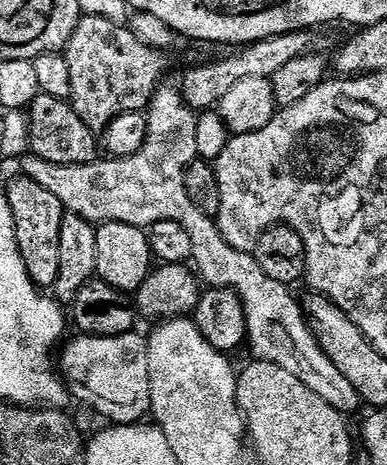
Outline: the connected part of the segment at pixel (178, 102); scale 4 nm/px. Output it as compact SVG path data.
M169 83L162 84L158 89L157 94L153 96L153 101L149 104L147 110L149 122L147 123L147 139L143 143L143 147L139 147L139 151L135 151L135 155L130 157L113 157L104 161L98 159L87 163L86 165L60 165L59 163L47 163L43 159L32 155L26 155L20 158L19 165L21 165L20 172L26 177L35 179L35 183L39 183L39 187L44 187L47 191L51 191L51 195L55 195L55 199L59 199L59 203L64 207L66 213L74 213L83 219L92 221L94 223L104 223L107 221L114 221L115 223L131 223L132 225L139 225L148 227L159 223L160 221L178 221L183 223L183 227L187 230L187 235L191 235L191 247L193 248L192 264L195 266L196 272L199 274L200 280L206 286L215 289L233 289L239 295L239 299L243 303L243 311L247 311L247 349L253 352L252 356L259 361L266 361L267 363L275 363L275 367L283 367L283 371L291 371L291 375L295 375L295 379L299 379L299 383L304 383L306 387L311 387L311 391L315 391L315 395L319 395L319 399L327 399L327 403L331 403L331 407L335 407L346 415L352 415L357 408L362 408L363 402L359 391L355 391L355 387L351 387L351 382L343 379L343 375L339 371L339 367L335 367L335 363L331 363L331 359L327 359L327 355L323 351L323 347L319 347L317 336L313 334L313 327L309 323L308 317L305 316L305 310L300 300L296 301L293 298L294 290L288 285L279 283L275 279L271 279L271 275L267 275L267 271L263 271L263 267L259 267L256 256L252 252L244 253L235 247L231 247L231 243L227 243L227 239L223 239L223 235L219 231L216 220L214 218L203 215L203 211L199 211L199 207L195 207L195 203L191 203L191 195L187 195L187 187L185 186L185 172L192 161L198 160L196 151L196 125L198 121L198 114L191 106L185 104L180 88L169 86Z

